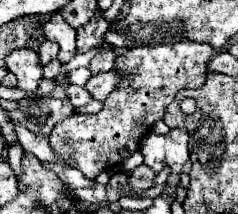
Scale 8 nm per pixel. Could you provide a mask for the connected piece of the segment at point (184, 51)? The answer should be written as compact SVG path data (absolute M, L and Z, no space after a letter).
M180 40L176 44L160 44L160 46L154 46L154 48L150 48L150 46L132 48L130 52L118 56L114 68L130 72L132 82L130 82L130 78L124 78L112 90L112 94L106 98L104 108L98 114L72 114L72 116L60 120L50 132L52 148L60 154L72 154L74 156L72 164L76 168L80 168L80 172L84 172L84 176L92 176L92 178L96 178L102 170L120 164L126 156L130 156L134 150L138 150L140 140L150 132L150 128L156 120L162 120L166 106L174 100L174 96L180 90L196 90L196 88L204 86L204 82L206 82L206 62L212 58L212 54L214 54L214 48L210 44Z

